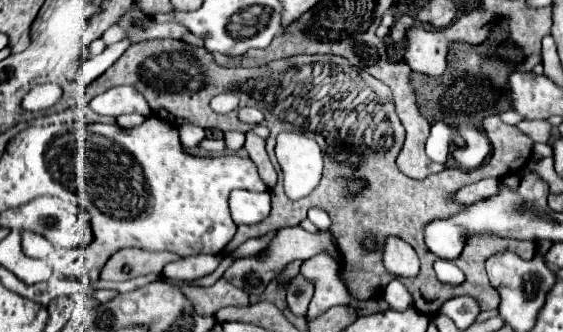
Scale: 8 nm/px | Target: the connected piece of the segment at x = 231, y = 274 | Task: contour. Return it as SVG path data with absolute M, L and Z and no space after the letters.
M293 226L293 228L281 228L267 244L265 248L265 256L247 256L241 260L235 260L223 274L223 278L227 278L231 284L235 284L241 290L247 290L247 294L251 296L261 296L265 286L269 284L269 280L273 280L287 262L291 260L307 260L323 250L333 248L333 256L339 260L339 252L335 248L335 240L331 238L329 232L319 232L319 234L311 234L307 230L303 230L301 226Z

